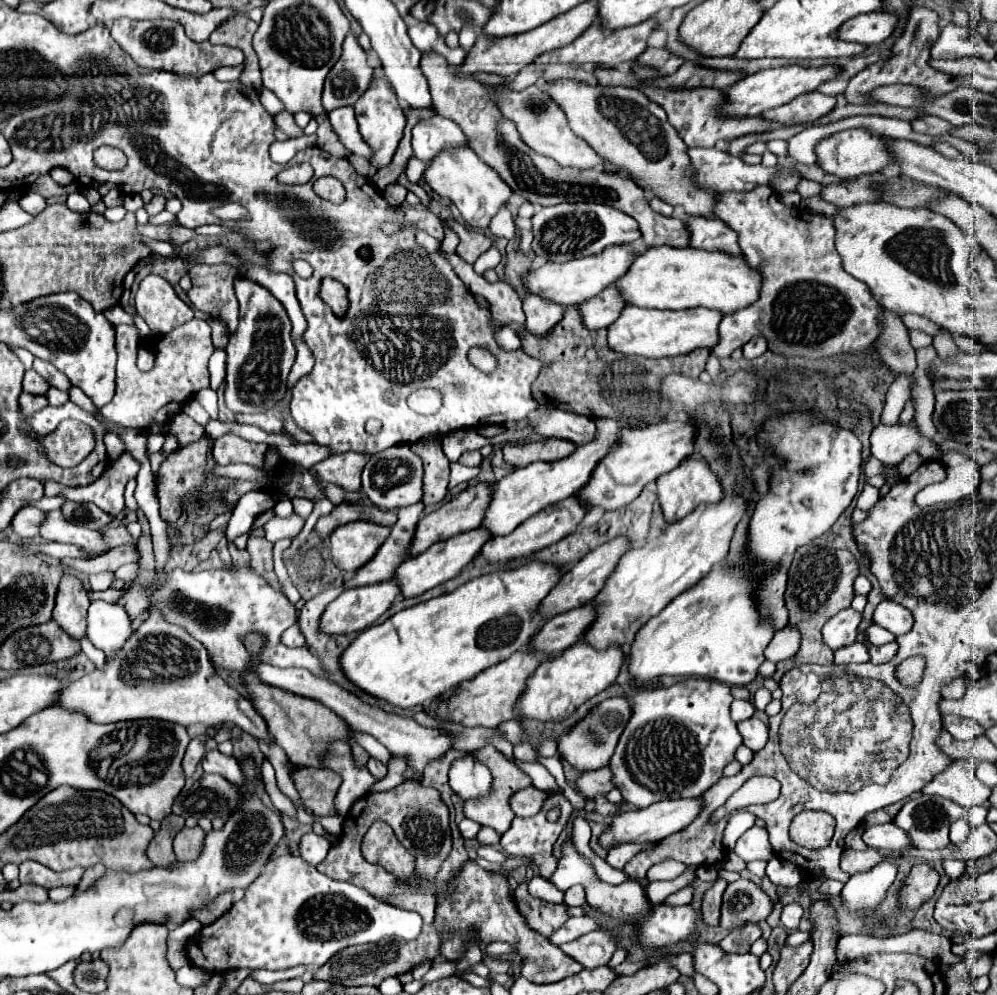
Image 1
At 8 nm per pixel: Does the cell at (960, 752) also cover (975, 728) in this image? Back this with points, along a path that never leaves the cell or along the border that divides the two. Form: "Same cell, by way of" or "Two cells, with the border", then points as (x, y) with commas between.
Two cells, with the border (943, 727), (945, 727), (945, 729), (951, 734), (951, 737), (954, 738), (954, 740), (965, 743)

